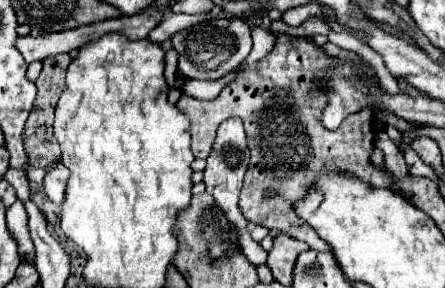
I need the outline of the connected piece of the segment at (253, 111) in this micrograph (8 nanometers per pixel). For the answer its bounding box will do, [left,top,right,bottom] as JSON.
[177,35,393,251]

